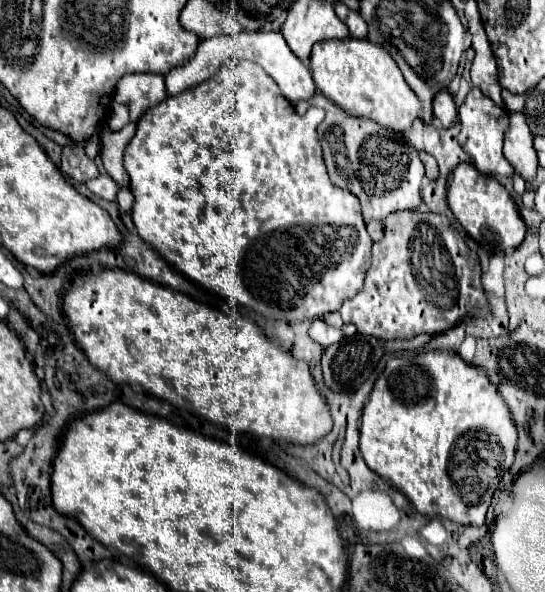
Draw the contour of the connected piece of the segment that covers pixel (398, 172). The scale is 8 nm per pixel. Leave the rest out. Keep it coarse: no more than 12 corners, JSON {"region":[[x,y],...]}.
{"region":[[323,94],[317,134],[329,176],[365,224],[419,208],[425,170],[401,134]]}

